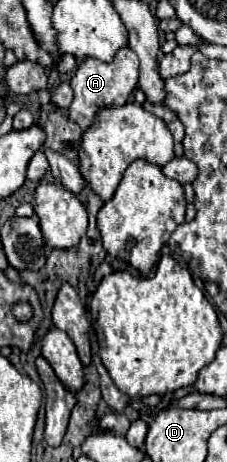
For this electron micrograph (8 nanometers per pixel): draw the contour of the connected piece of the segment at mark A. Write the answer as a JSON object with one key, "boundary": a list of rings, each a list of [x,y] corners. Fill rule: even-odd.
{"boundary":[[[122,47],[112,63],[102,63],[98,59],[86,59],[78,65],[72,81],[70,81],[72,89],[74,89],[74,101],[70,105],[70,119],[76,121],[80,127],[90,127],[96,123],[96,115],[100,109],[104,107],[120,107],[124,105],[132,91],[138,85],[138,57],[130,47]]]}

